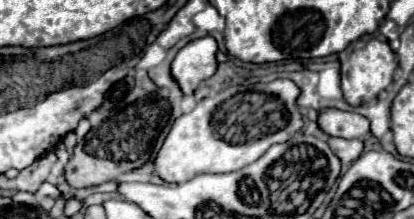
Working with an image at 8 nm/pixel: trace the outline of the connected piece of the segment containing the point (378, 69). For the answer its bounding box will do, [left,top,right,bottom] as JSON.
[341,38,397,106]

